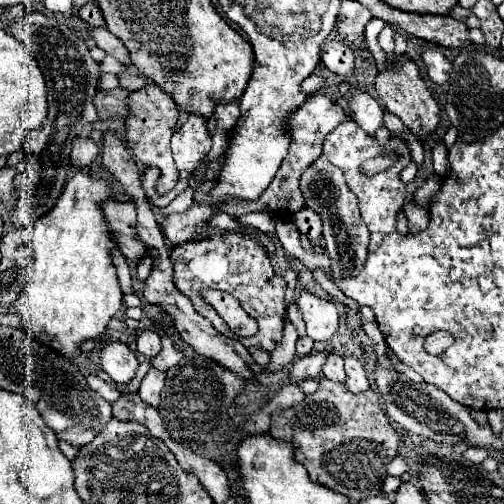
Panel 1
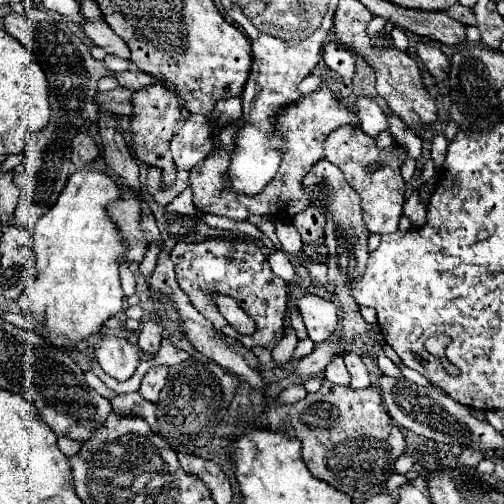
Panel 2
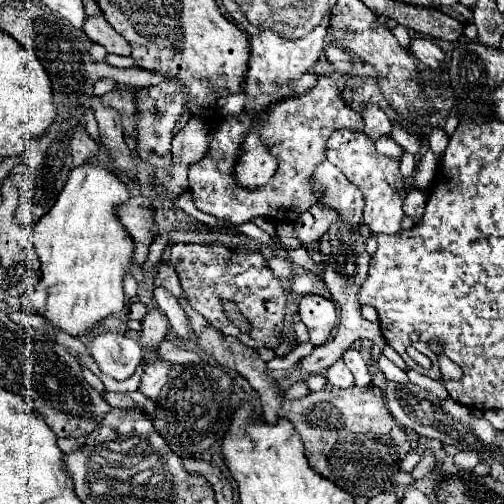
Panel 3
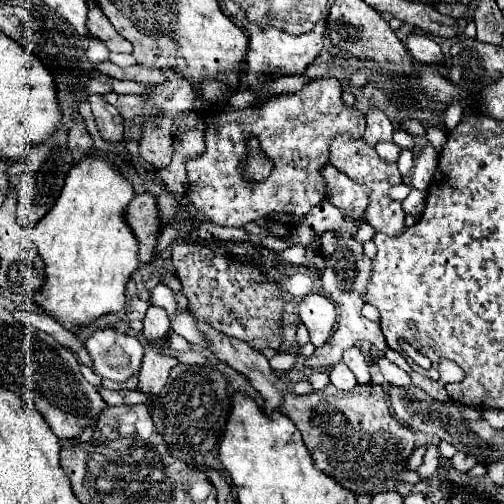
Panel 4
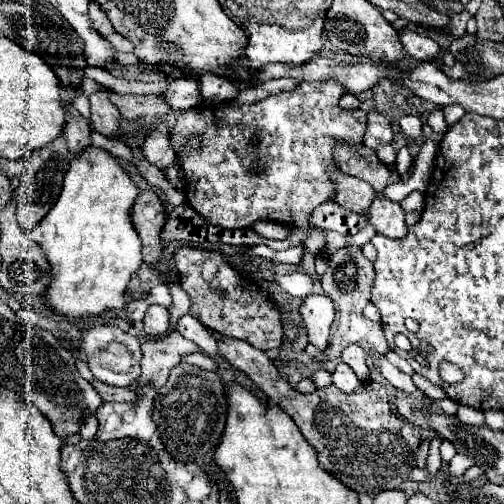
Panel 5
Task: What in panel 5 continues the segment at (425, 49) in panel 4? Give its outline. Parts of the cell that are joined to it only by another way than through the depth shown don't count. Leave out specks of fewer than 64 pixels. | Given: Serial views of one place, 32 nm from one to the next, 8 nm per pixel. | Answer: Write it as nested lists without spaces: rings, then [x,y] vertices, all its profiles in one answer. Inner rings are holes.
[[[404,30],[400,34],[400,42],[414,60],[440,60],[440,46],[426,34]]]

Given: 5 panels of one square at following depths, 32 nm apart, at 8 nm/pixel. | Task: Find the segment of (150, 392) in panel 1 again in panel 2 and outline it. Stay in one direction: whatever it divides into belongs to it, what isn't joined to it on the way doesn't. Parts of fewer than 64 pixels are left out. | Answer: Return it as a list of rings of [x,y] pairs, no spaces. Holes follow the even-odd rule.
[[[160,366],[160,368],[152,368],[146,372],[146,376],[142,378],[142,386],[140,386],[140,396],[152,404],[156,404],[158,400],[158,394],[162,390],[162,386],[166,384],[166,374],[168,374],[168,368]]]

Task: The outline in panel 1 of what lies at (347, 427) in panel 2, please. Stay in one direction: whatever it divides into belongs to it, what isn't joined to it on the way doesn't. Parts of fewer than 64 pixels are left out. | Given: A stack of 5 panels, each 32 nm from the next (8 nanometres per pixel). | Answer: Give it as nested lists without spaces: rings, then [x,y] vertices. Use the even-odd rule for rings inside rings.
[[[324,376],[318,380],[318,384],[318,392],[306,396],[300,406],[272,414],[270,434],[296,446],[296,460],[304,464],[314,482],[324,484],[326,488],[334,488],[334,492],[346,496],[352,502],[382,494],[380,486],[386,480],[386,464],[396,456],[402,436],[388,424],[388,418],[378,402],[380,396],[374,390],[366,390],[364,394],[350,394],[344,384],[336,384]]]

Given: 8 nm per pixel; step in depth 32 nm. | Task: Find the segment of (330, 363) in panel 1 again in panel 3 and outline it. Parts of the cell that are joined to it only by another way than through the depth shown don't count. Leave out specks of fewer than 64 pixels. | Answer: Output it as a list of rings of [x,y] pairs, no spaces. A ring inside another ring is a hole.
[[[342,360],[334,362],[334,364],[326,370],[326,380],[332,382],[332,384],[336,384],[338,388],[352,388],[352,382],[354,382],[350,370],[346,368],[346,364],[344,364]]]

